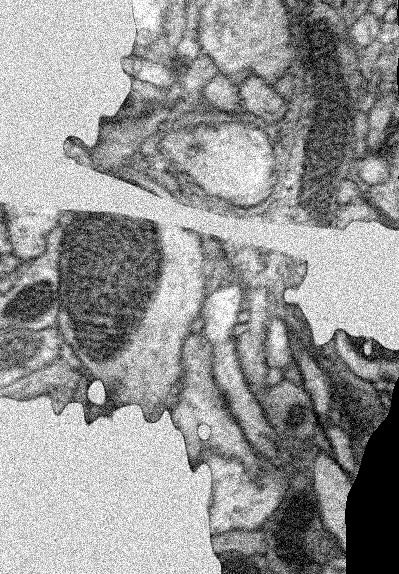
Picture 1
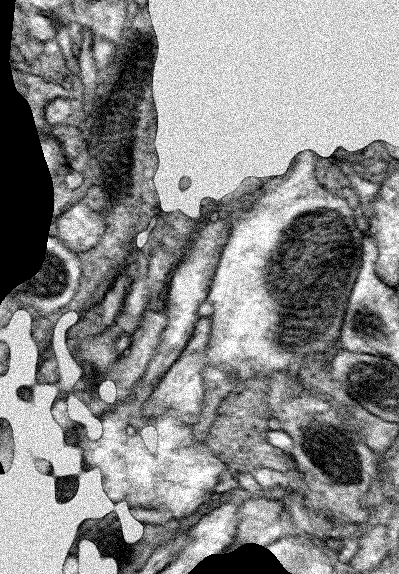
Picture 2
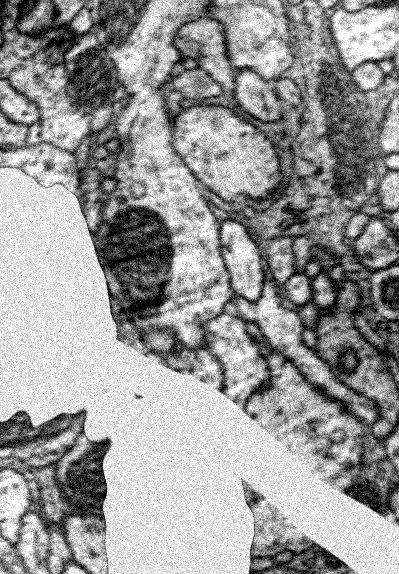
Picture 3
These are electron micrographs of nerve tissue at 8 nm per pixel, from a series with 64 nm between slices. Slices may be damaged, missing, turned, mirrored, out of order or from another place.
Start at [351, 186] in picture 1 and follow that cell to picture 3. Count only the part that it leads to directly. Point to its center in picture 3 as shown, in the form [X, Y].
[353, 228]

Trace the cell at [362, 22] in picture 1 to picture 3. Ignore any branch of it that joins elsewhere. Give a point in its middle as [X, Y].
[368, 76]

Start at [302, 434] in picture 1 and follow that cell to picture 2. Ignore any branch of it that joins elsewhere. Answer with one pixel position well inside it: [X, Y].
[89, 362]

